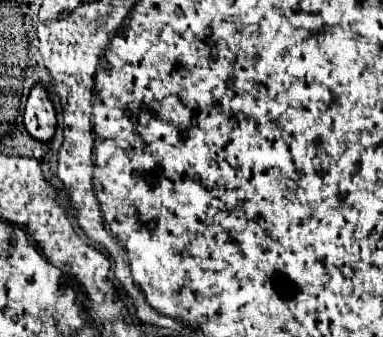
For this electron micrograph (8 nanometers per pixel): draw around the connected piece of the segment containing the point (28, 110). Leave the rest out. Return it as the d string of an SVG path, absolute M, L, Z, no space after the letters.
M37 84L31 90L27 106L25 106L25 128L35 140L49 142L55 134L55 126L57 126L55 108L51 100L47 98L45 86Z

